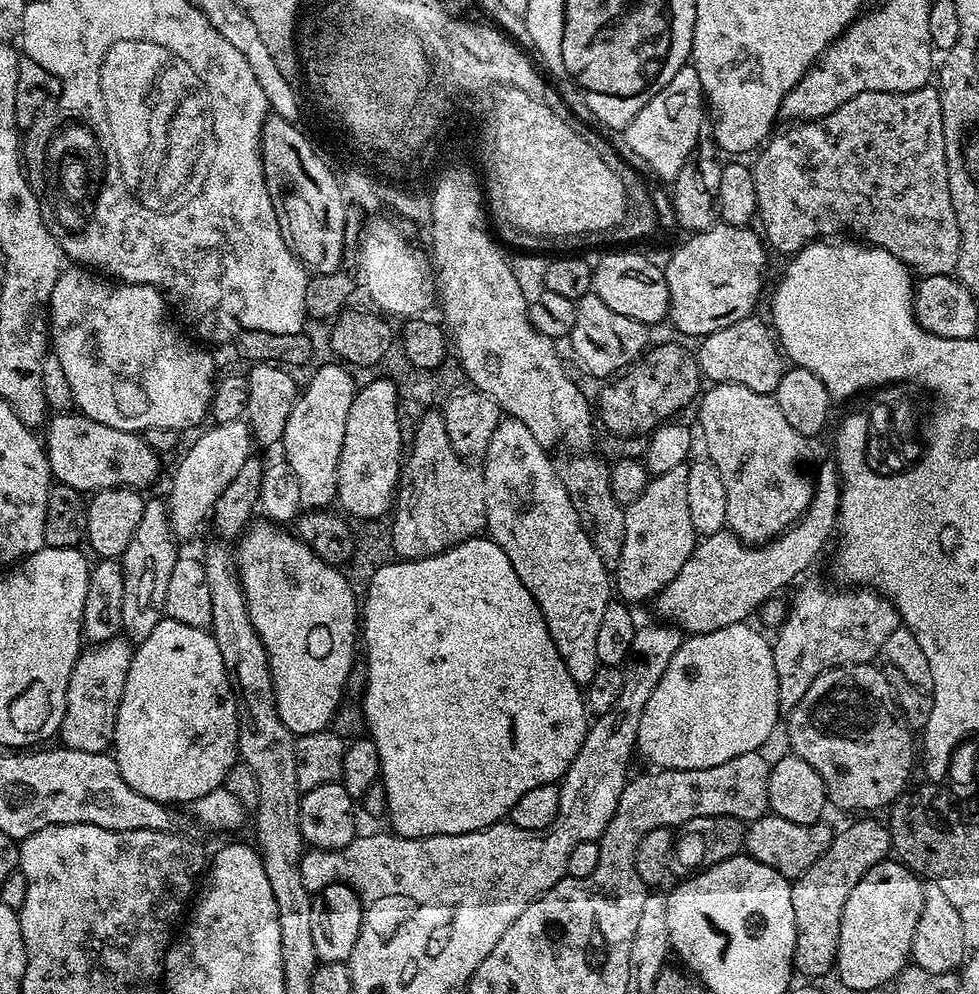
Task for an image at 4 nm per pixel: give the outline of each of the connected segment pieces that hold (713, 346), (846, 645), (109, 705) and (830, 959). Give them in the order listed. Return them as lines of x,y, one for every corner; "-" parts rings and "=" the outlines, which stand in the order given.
756,319
734,322
734,326
726,326
699,341
698,359
705,381
712,384
741,384
755,392
775,393
786,364
773,329
765,321
764,325
=
808,584
805,588
800,588
796,592
797,604
793,608
789,607
783,624
779,625
780,632
774,636
772,644
772,653
774,654
774,670
778,670
778,682
780,689
778,690
778,698
780,699
780,707
784,710
790,710
794,706
798,706
798,702
802,702
802,694
806,694
806,690
810,690
810,686
814,682
814,678
818,678
823,672
829,672
832,668
845,668
848,664
870,664
884,651
884,643
886,638
890,638
890,634
894,634
894,630
901,627
902,621
896,607
892,605
885,596
881,596
879,592
863,586
853,587
851,590
840,590
844,592
831,592
828,588
823,588
820,584
=
117,638
101,644
85,647
81,651
70,674
70,682
66,690
66,714
60,723
58,740
63,747
82,750
83,752
108,752
116,739
116,719
118,706
122,702
122,694
126,686
126,674
132,665
133,645
127,639
=
856,818
849,828
837,831
832,837
832,844
820,855
818,862
810,866
801,876
795,877
792,884
792,901
794,902
794,926
796,927
796,945
792,955
792,963
795,971
809,978
824,976
833,971
836,963
836,951
838,950
838,938
840,937
840,919
842,910
846,906
846,898
850,898
850,890
858,886
858,882
876,864
889,859
892,852
892,833
883,823
876,818

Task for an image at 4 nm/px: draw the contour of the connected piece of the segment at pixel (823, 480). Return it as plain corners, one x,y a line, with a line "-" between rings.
831,463
820,468
820,477
814,480
812,505
803,516
788,529
787,532
769,540
767,544
753,546
745,544
730,530
715,532
703,537
692,549
690,558
682,562
682,570
674,574
669,584
654,598
656,612
661,621
667,622
680,629
681,633
697,636
714,630
722,630
726,626
743,624
749,619
752,611
763,609
769,600
773,599
791,580
796,580
816,560
816,555
824,548
828,539
833,539
836,528
836,515
840,513
840,474

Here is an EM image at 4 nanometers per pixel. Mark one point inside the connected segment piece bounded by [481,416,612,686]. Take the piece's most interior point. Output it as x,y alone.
530,517

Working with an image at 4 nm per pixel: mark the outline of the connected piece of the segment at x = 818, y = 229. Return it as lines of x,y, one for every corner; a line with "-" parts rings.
925,86
913,92
867,92
850,98
838,110
826,114
817,120
805,120
795,126
788,126
785,132
777,131
759,149
755,157
756,164
752,168
754,174
754,190
758,190
758,224
764,227
763,239
769,249
777,248
780,252
795,254
809,242
819,241
821,238
832,238
837,234
852,234
861,241
867,242
873,248
884,248
894,258
898,258
903,264
915,266
920,264
921,273
924,276
943,276
944,260
940,257
940,248
951,249
954,244
954,225
956,223
956,211
954,202
950,198
950,186
948,185
948,167
946,166
946,154
944,153
944,135
942,134
942,106
940,105
940,93
935,87

